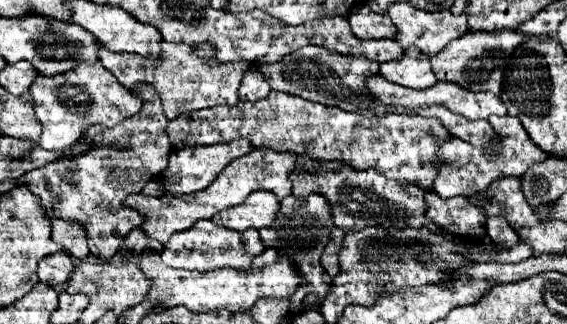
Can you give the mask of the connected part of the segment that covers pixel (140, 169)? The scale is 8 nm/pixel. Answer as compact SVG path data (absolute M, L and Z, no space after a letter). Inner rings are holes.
M138 84L136 96L144 100L144 106L132 118L126 118L116 128L90 126L84 140L92 142L94 148L76 158L64 158L46 164L44 168L32 170L24 174L24 180L32 194L42 198L42 204L48 210L48 218L62 218L70 222L86 224L86 238L90 246L90 254L100 260L110 260L120 252L122 240L126 234L140 226L142 216L130 208L124 208L122 202L126 196L134 192L142 192L142 188L156 178L168 166L168 156L172 144L166 136L166 116L162 112L160 98L150 84ZM116 146L126 146L118 150Z

